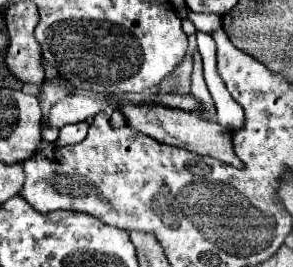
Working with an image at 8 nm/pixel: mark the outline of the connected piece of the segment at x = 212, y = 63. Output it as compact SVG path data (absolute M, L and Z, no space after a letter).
M197 31L196 39L205 68L205 82L217 106L215 120L231 132L239 130L243 126L243 108L231 98L229 90L225 88L225 82L217 74L216 44L210 34L203 34L201 31Z

